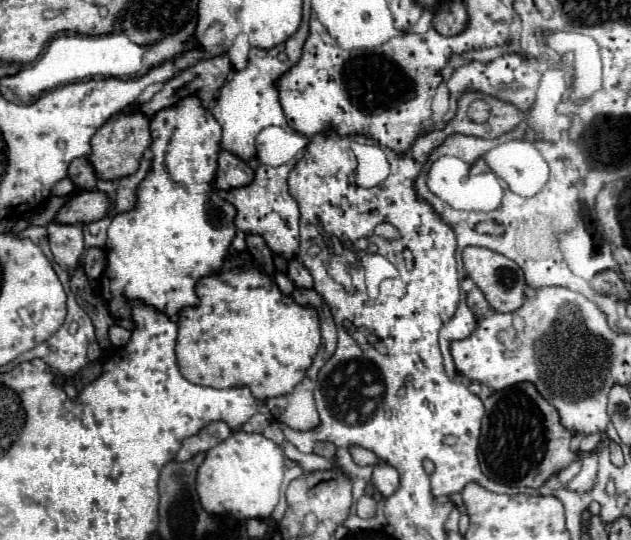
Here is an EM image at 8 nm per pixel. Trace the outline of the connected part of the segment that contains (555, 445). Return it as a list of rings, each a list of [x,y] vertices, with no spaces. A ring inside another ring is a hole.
[[[522,382],[506,390],[494,392],[484,400],[486,414],[480,436],[482,472],[510,486],[540,488],[552,474],[574,462],[576,454],[570,448],[572,432],[560,424],[558,410],[538,394],[532,382]]]

